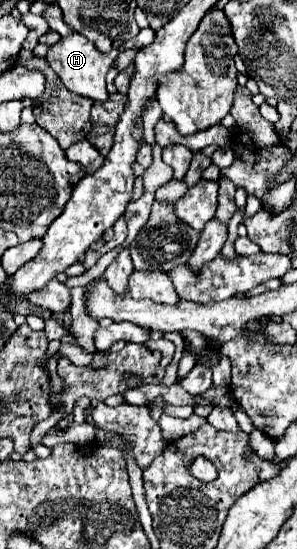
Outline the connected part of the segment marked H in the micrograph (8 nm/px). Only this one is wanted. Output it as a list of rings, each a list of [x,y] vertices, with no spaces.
[[[73,33],[69,37],[63,37],[57,45],[51,45],[51,49],[47,53],[47,63],[51,65],[51,69],[59,75],[59,79],[71,93],[89,97],[93,101],[107,101],[109,93],[107,93],[107,85],[105,85],[105,77],[107,77],[107,71],[111,69],[113,61],[117,59],[117,53],[119,51],[111,51],[111,53],[103,55],[93,47],[93,43],[87,37]]]

